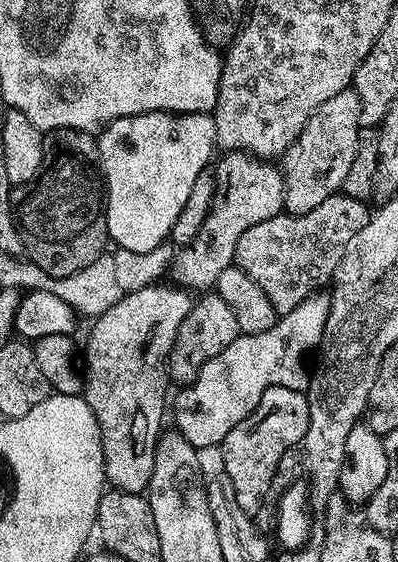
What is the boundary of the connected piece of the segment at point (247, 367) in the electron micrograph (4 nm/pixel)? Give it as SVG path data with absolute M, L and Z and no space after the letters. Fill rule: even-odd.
M314 292L313 296L308 297L299 307L295 307L295 311L280 314L278 321L267 331L241 333L230 345L223 347L223 351L219 351L219 355L215 355L215 359L207 359L207 363L203 363L195 380L178 392L181 394L178 395L174 405L172 402L171 421L173 417L174 423L177 424L174 425L176 432L181 433L183 439L187 439L187 443L191 443L191 447L195 447L198 451L205 451L212 445L213 448L220 446L221 441L227 439L228 433L238 423L243 423L243 419L247 419L247 415L251 415L251 411L255 411L255 407L259 403L259 399L263 399L263 391L267 391L267 387L278 385L302 391L308 390L311 369L308 364L305 366L305 353L312 354L321 344L321 336L329 314L329 299L328 292Z

